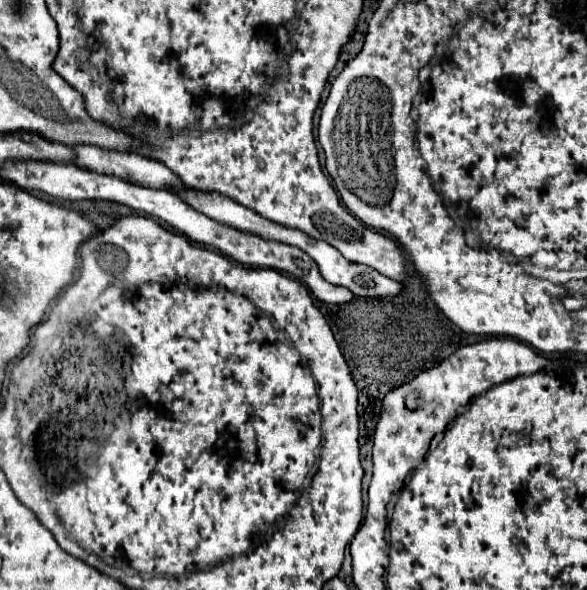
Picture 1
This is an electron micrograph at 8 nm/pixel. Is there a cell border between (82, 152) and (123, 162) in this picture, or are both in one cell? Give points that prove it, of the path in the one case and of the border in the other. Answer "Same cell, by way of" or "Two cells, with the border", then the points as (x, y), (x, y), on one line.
Same cell, by way of (103, 163)

